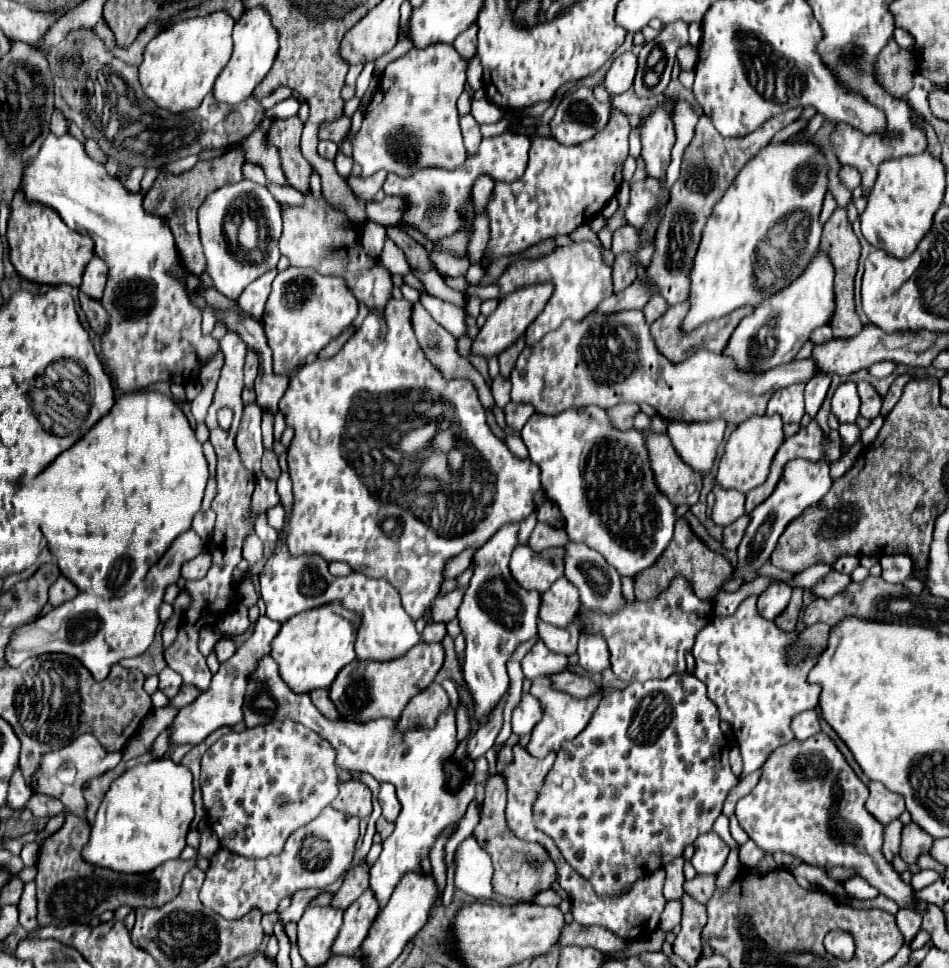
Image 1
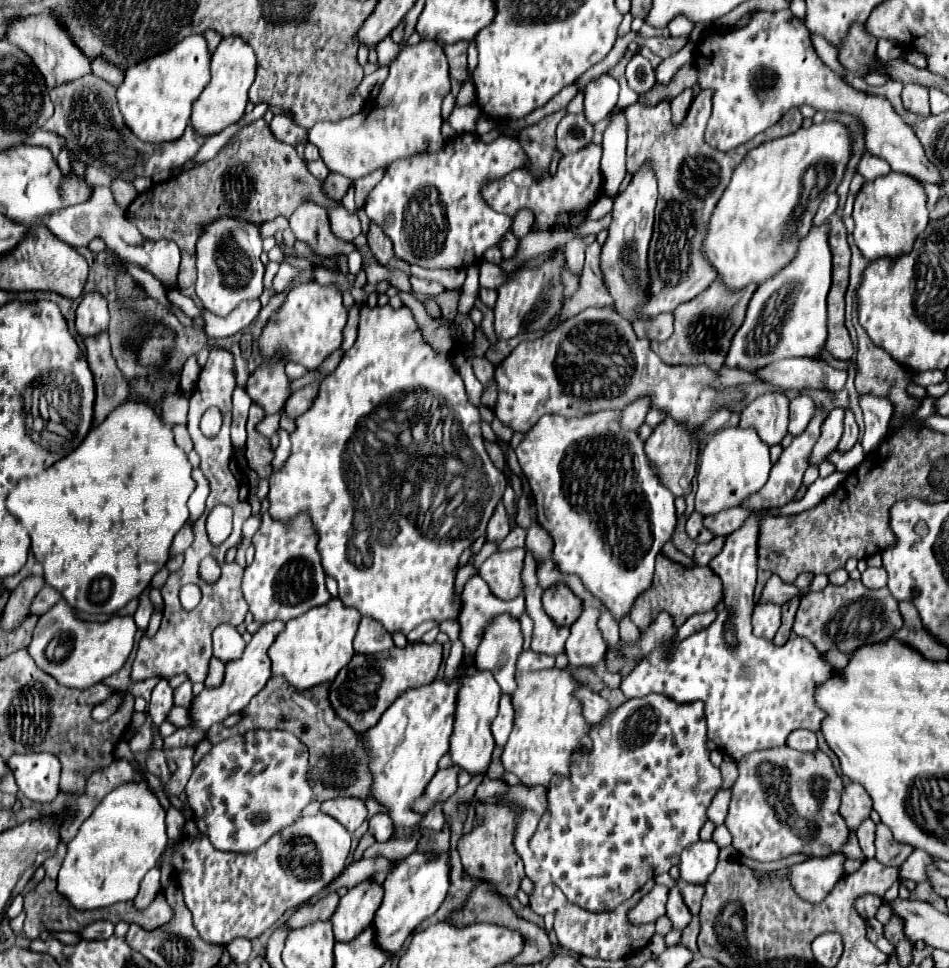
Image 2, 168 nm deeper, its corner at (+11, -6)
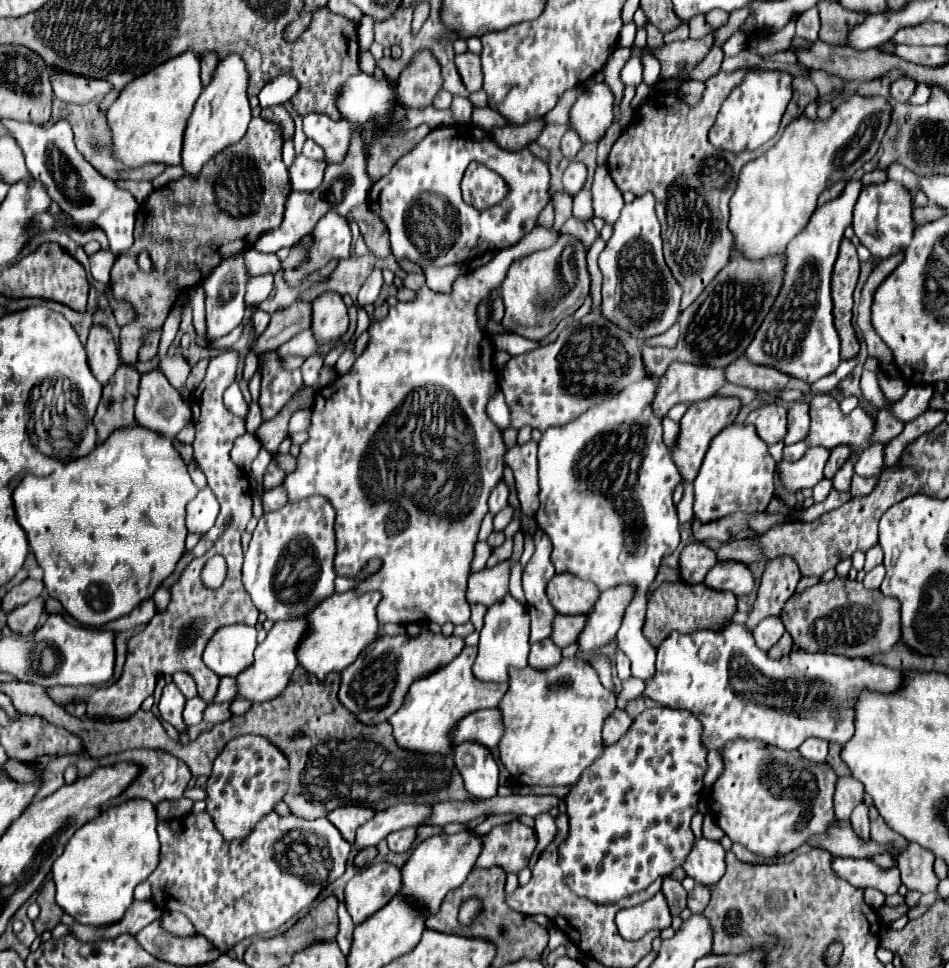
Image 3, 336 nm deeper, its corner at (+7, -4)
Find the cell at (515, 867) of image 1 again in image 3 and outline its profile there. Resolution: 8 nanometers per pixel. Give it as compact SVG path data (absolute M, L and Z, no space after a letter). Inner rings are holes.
M511 821L493 827L483 839L481 855L475 867L503 867L505 873L519 873L529 865L529 859L537 847L535 829Z

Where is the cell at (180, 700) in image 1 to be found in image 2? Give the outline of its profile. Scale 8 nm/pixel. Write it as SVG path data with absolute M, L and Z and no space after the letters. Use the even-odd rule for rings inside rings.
M185 681L181 683L177 689L175 689L175 705L181 705L181 707L189 707L191 701L193 701L193 693L191 693L191 681Z

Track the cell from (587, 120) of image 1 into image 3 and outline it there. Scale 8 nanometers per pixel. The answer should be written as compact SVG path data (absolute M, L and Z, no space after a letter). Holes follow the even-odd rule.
M569 129L563 135L563 139L561 139L561 151L563 151L563 155L567 159L573 159L579 149L581 149L581 139L579 139L579 135L577 135L575 129Z

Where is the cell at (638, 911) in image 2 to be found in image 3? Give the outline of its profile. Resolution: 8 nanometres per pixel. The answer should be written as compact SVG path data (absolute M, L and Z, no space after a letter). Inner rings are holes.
M659 891L653 899L635 905L631 909L621 909L617 913L615 923L619 925L619 933L629 939L641 939L651 929L665 929L671 925L671 915L667 907L665 895Z

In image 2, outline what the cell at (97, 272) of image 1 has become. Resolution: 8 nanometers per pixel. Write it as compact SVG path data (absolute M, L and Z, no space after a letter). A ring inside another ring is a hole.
M97 291L83 295L77 309L77 331L81 337L95 337L107 331L109 311L107 301Z

